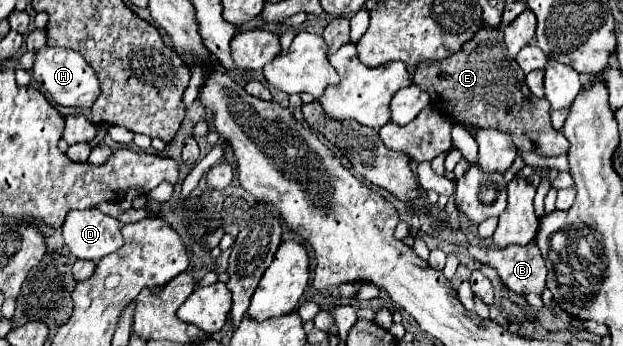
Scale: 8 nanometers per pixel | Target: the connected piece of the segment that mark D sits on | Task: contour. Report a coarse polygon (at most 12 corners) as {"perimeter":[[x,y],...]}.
{"perimeter":[[99,209],[71,211],[63,239],[95,263],[125,243],[119,221]]}

